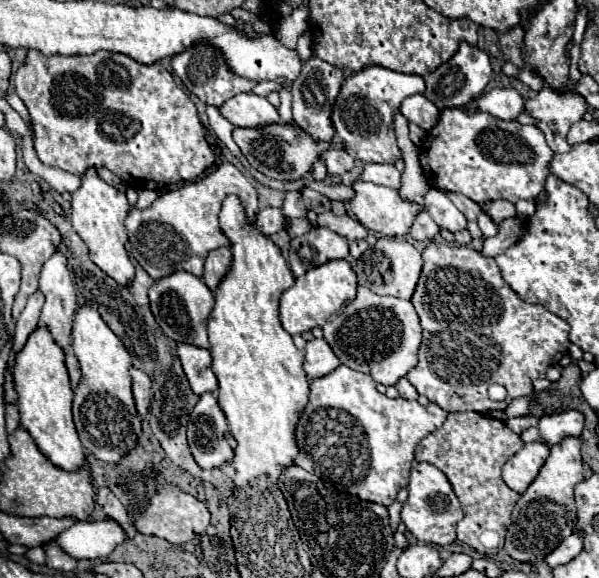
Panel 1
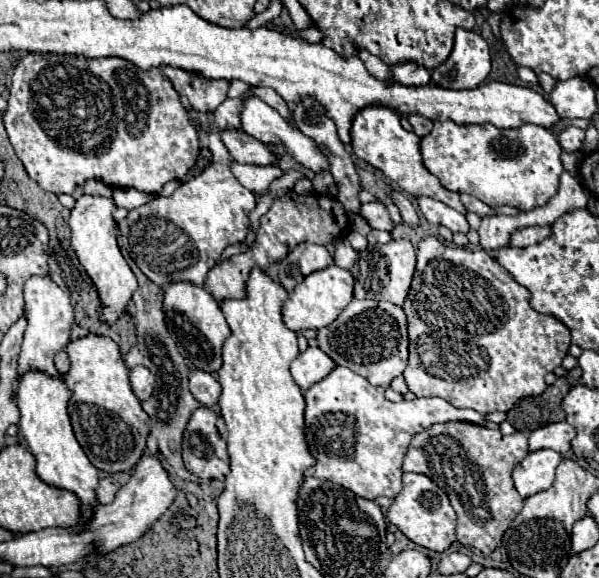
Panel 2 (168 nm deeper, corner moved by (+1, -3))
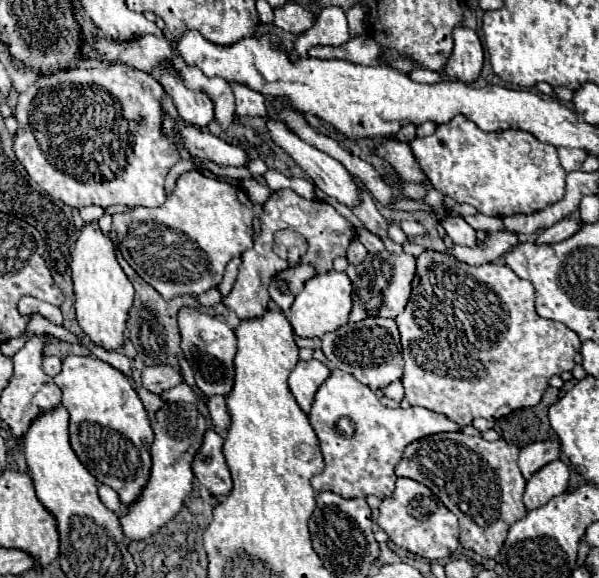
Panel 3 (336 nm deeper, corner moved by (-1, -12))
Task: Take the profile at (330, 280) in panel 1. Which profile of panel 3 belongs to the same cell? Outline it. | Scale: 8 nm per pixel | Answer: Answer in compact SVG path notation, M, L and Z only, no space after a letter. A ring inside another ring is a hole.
M325 272L317 274L311 280L305 282L305 288L297 294L293 306L291 306L291 326L297 336L301 338L321 338L325 332L333 332L339 326L347 324L349 312L351 312L351 280L345 272Z

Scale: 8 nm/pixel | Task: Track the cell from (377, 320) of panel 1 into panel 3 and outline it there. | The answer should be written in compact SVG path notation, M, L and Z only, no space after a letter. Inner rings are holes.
M373 316L359 322L347 322L345 326L327 332L321 338L321 350L333 368L351 374L355 380L369 386L371 390L385 388L391 382L401 380L403 376L403 348L393 318Z

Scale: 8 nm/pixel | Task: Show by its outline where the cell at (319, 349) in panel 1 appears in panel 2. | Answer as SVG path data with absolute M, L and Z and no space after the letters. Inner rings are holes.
M309 347L291 363L291 377L301 391L307 391L311 385L321 381L335 367L333 359L325 355L319 347Z

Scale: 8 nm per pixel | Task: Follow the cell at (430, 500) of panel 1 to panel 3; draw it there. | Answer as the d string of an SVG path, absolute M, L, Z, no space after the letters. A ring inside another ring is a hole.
M397 478L397 488L395 488L393 496L383 498L383 502L379 506L377 522L397 546L401 546L413 554L419 554L431 562L451 556L459 546L457 516L453 512L449 512L443 506L443 502L427 486L423 486L411 478Z

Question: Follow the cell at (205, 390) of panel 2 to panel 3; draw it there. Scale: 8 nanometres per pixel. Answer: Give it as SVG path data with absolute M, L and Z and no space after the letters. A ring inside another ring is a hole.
M207 396L205 402L209 408L211 420L213 420L213 430L219 434L225 434L225 432L221 432L221 430L227 430L227 426L229 426L229 412L225 406L225 398L223 396Z

